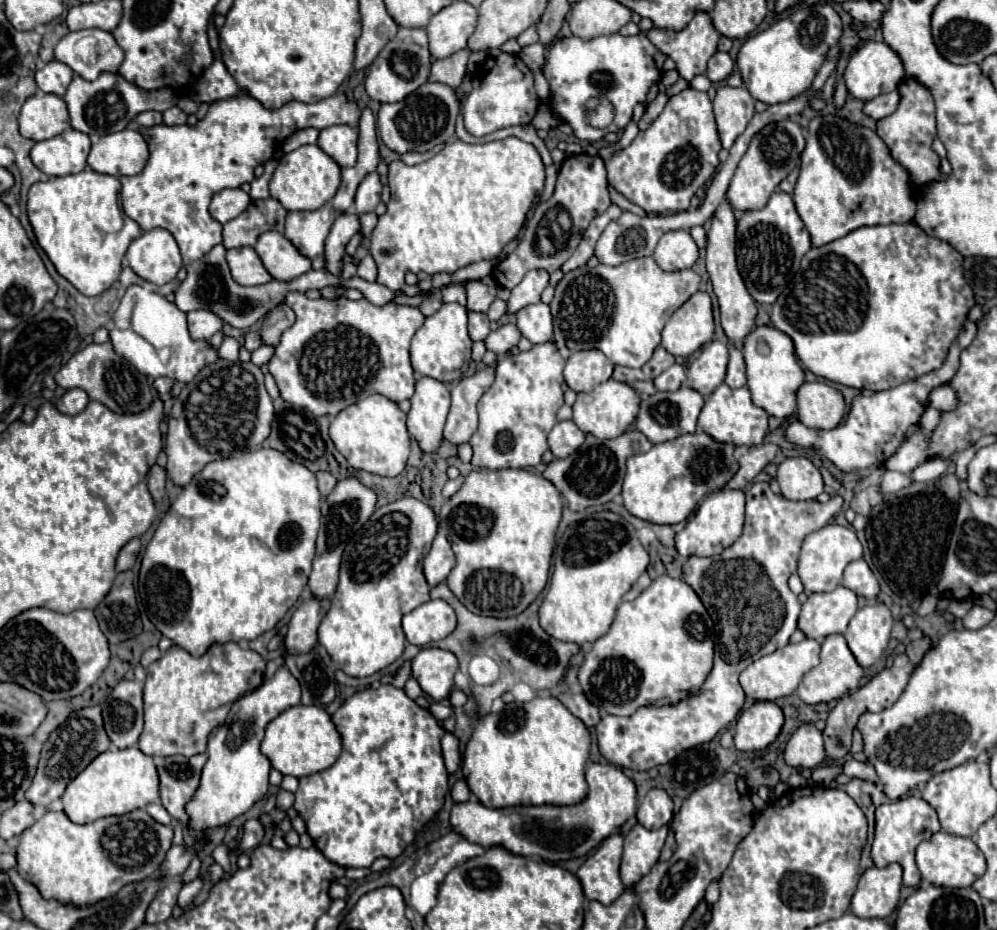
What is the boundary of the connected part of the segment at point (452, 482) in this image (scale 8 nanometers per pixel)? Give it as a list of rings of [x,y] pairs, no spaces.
[[[459,475],[457,479],[449,479],[449,481],[445,483],[445,487],[443,487],[443,497],[445,497],[445,499],[453,497],[453,495],[459,491],[459,487],[463,485],[463,481],[465,481],[463,475]]]

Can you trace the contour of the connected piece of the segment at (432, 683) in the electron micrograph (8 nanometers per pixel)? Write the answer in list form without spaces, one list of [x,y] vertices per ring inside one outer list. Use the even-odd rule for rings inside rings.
[[[437,647],[421,649],[411,661],[411,675],[433,701],[443,701],[451,695],[453,675],[457,669],[457,657],[451,651]]]

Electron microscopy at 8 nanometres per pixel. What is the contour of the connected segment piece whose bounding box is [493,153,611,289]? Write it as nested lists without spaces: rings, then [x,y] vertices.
[[[587,153],[567,157],[563,161],[563,167],[559,169],[555,193],[545,205],[535,209],[531,221],[527,223],[527,231],[519,247],[493,269],[493,277],[501,287],[513,289],[531,269],[547,269],[549,273],[559,269],[579,245],[587,225],[597,215],[607,211],[609,205],[611,205],[611,197],[607,191],[607,171],[603,159],[591,157]]]

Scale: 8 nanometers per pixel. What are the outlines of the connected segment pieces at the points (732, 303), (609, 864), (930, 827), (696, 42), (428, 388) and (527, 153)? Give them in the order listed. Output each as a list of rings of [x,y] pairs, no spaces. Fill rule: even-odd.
[[[723,201],[717,211],[713,213],[711,219],[711,229],[707,233],[707,273],[713,283],[713,291],[719,299],[721,307],[721,325],[725,329],[725,335],[729,341],[733,341],[737,347],[741,347],[743,337],[753,329],[755,325],[755,315],[757,307],[753,297],[747,293],[743,279],[737,271],[737,261],[735,261],[735,229],[737,229],[737,219],[733,213],[733,207],[729,201]]]
[[[613,833],[581,865],[577,877],[589,901],[609,905],[625,891],[625,885],[619,877],[621,853],[623,853],[623,837],[619,833]]]
[[[905,797],[895,803],[885,803],[875,809],[875,839],[871,847],[871,857],[877,867],[887,867],[889,863],[899,863],[903,867],[903,883],[909,887],[919,885],[921,873],[915,863],[915,849],[921,841],[929,839],[933,833],[941,829],[935,809],[919,799],[919,797]]]
[[[697,11],[695,17],[693,17],[693,21],[691,21],[687,27],[683,27],[681,31],[653,27],[653,29],[649,29],[645,35],[647,35],[647,39],[649,39],[663,55],[671,57],[671,59],[677,63],[679,75],[681,75],[683,79],[687,79],[687,81],[691,81],[695,75],[705,73],[707,61],[709,61],[709,57],[717,51],[717,41],[719,41],[719,37],[721,37],[721,35],[717,33],[717,29],[713,27],[709,13],[705,13],[705,11]]]
[[[419,377],[415,395],[411,397],[411,411],[407,413],[407,429],[427,453],[437,451],[443,439],[443,425],[449,413],[449,387],[433,377]]]
[[[507,137],[491,143],[463,143],[453,141],[445,145],[437,155],[419,163],[405,165],[403,161],[389,163],[389,187],[391,201],[387,213],[379,217],[379,223],[371,235],[371,255],[377,263],[377,283],[397,291],[403,287],[405,271],[453,273],[477,261],[495,259],[505,245],[509,245],[531,209],[537,195],[545,185],[545,165],[539,151],[517,137]]]

